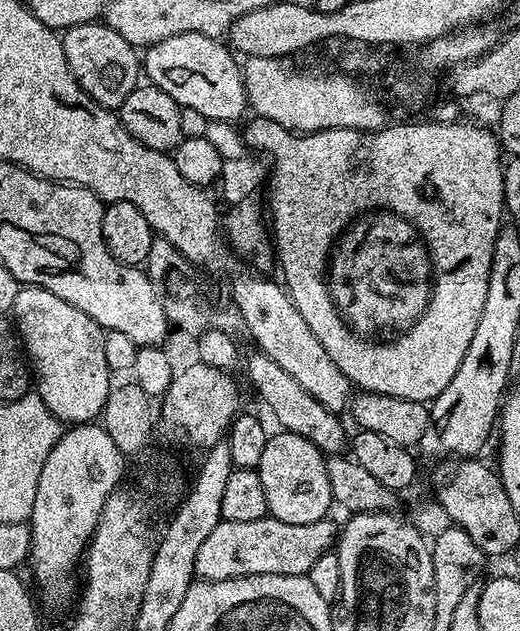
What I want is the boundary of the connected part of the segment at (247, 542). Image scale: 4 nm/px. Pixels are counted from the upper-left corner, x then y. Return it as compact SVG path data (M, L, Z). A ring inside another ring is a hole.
M270 517L257 521L220 521L217 529L201 541L201 549L197 549L196 576L203 581L221 581L246 575L306 575L321 553L336 546L337 527L331 522L325 518L309 521L309 525L289 525Z

